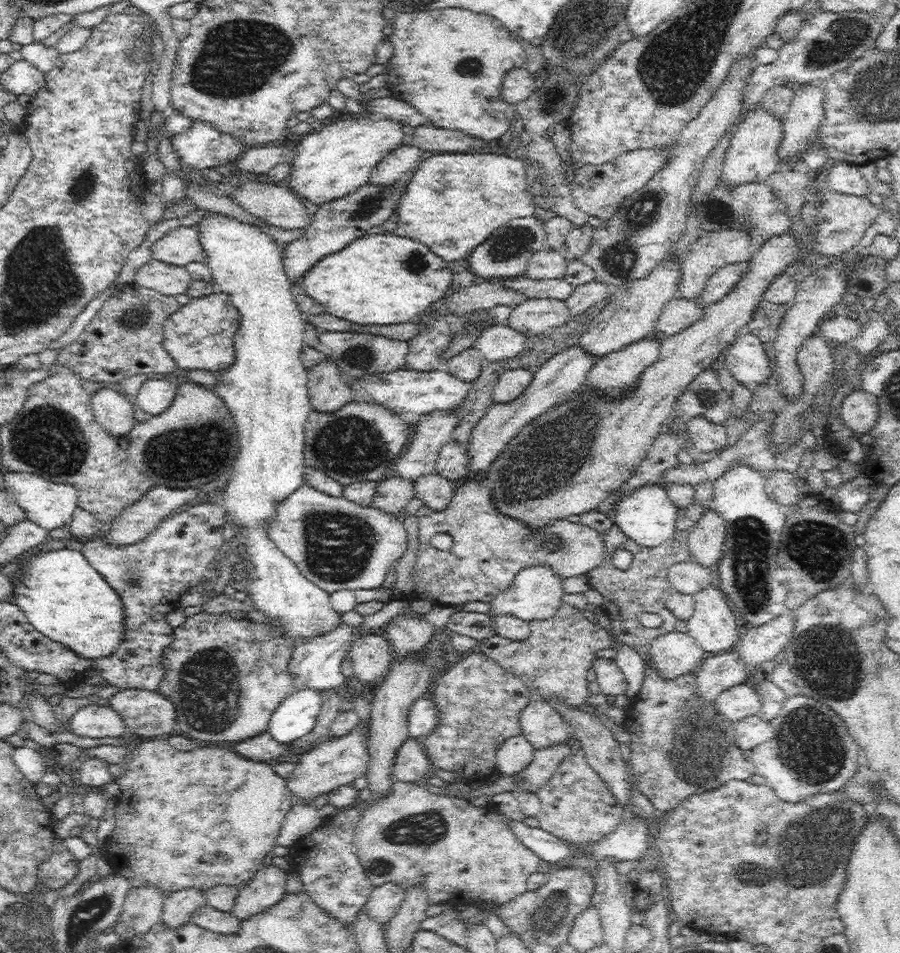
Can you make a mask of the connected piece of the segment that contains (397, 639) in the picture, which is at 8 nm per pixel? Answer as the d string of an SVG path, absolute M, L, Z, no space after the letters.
M402 615L392 619L388 624L385 624L382 628L382 633L392 646L394 658L406 659L411 655L422 655L428 646L428 642L432 640L432 634L437 630L432 623L420 618L408 617L408 615Z

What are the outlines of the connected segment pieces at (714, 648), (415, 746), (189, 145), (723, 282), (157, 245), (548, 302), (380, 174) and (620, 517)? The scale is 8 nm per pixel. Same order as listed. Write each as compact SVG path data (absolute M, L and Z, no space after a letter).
M717 582L694 593L693 599L695 610L687 620L687 633L706 655L721 655L734 649L742 630Z
M409 736L396 752L390 774L394 781L416 782L428 777L432 769L422 741Z
M194 121L186 132L174 135L171 142L174 152L178 155L178 160L198 172L203 169L226 165L229 161L236 161L243 153L242 150L244 150L245 146L234 135L222 133L218 131L218 128L214 127L214 124L202 121Z
M749 261L726 264L726 266L719 268L705 284L703 291L697 298L697 303L705 309L718 302L738 284L748 269Z
M196 225L170 229L163 238L154 242L151 251L151 258L178 266L206 261L206 253L200 243Z
M530 298L513 307L510 328L523 335L554 332L572 319L563 300Z
M404 142L391 150L373 169L370 184L378 186L400 185L417 168L423 150L416 145Z
M648 483L623 496L615 505L615 511L611 516L619 530L640 546L657 547L676 538L678 533L675 524L678 517L677 509L668 497L666 485L661 483Z

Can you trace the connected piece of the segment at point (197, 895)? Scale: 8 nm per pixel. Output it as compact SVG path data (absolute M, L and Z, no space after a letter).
M182 888L170 892L164 898L161 922L169 928L178 928L186 922L191 922L190 916L206 904L203 891L197 888Z

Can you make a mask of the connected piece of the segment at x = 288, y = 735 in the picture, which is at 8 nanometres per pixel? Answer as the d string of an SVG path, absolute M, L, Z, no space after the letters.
M297 687L270 716L268 733L279 743L291 743L312 732L318 718L322 695L317 689Z

